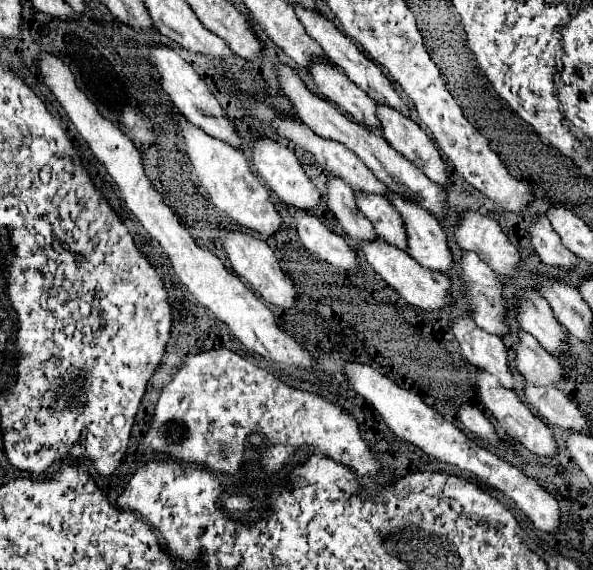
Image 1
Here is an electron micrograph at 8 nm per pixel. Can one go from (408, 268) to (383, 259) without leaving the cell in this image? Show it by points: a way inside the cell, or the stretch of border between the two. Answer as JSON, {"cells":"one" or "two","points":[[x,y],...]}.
{"cells":"one","points":[[395,261]]}

